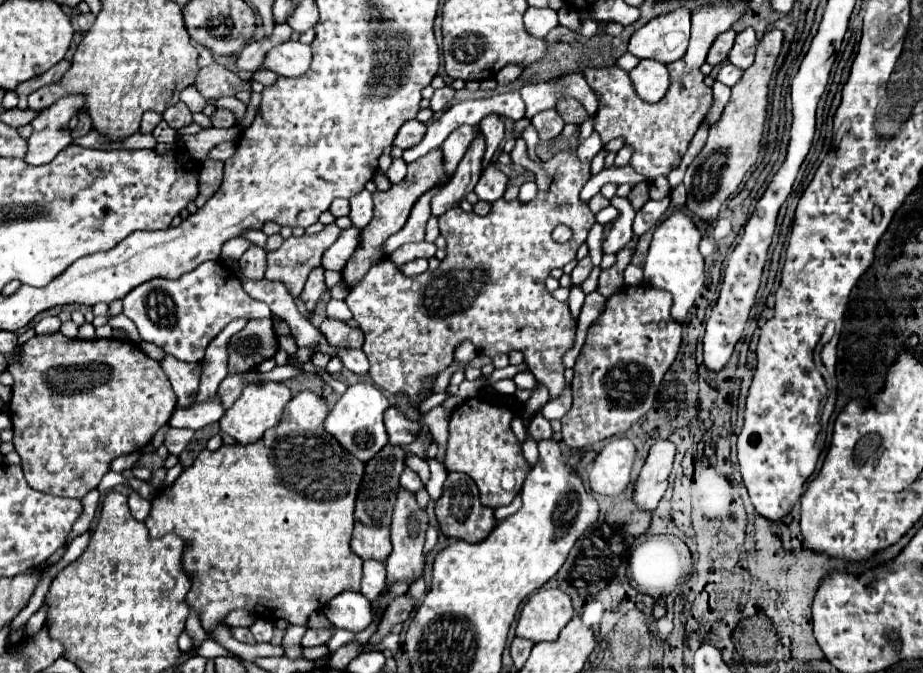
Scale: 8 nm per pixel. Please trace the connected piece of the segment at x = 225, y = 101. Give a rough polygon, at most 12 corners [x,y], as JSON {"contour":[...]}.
{"contour":[[234,95],[216,99],[216,107],[234,111],[238,121],[244,117],[246,105]]}

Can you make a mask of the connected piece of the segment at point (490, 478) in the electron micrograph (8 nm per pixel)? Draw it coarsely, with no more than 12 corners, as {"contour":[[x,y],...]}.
{"contour":[[464,399],[446,469],[484,507],[510,505],[530,467],[504,405]]}

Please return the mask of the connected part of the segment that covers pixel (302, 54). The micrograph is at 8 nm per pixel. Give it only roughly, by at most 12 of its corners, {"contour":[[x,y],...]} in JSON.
{"contour":[[288,41],[270,49],[260,69],[300,77],[310,45]]}

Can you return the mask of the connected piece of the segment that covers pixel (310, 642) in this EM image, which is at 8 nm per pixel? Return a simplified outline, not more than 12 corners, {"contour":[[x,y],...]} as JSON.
{"contour":[[306,629],[302,647],[324,645],[334,629]]}

